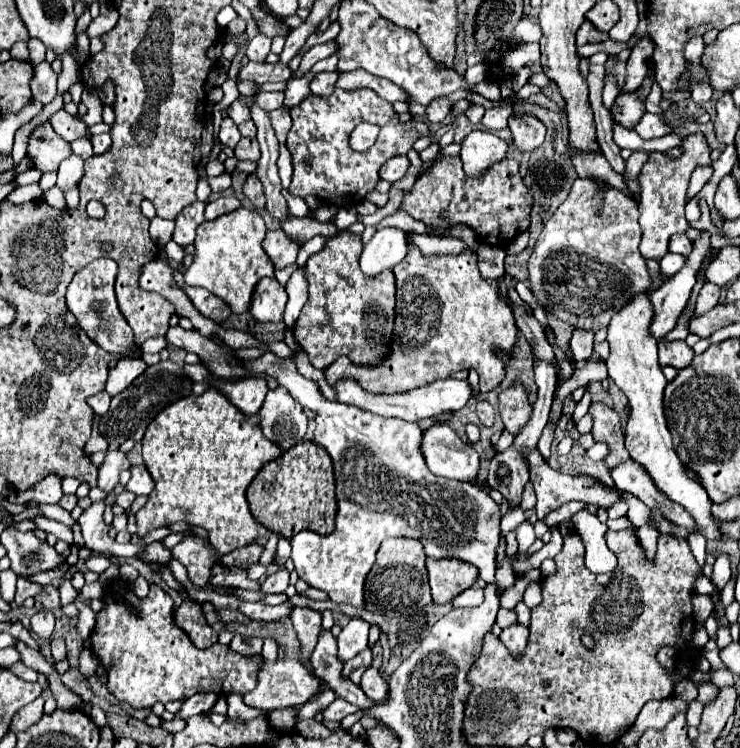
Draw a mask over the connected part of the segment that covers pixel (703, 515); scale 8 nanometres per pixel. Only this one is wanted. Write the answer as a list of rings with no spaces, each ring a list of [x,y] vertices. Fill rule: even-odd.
[[[642,293],[634,297],[622,311],[618,311],[608,327],[608,343],[610,343],[610,357],[606,361],[608,375],[626,393],[632,407],[632,415],[626,425],[626,449],[634,461],[646,467],[656,487],[664,491],[668,499],[680,503],[694,517],[698,533],[702,533],[706,539],[718,539],[720,531],[716,523],[710,519],[712,503],[708,499],[708,493],[702,489],[700,483],[688,479],[686,469],[680,463],[672,445],[672,435],[668,431],[662,407],[662,395],[668,381],[658,363],[658,341],[648,333],[650,319],[652,319],[652,303],[648,299],[648,293]]]

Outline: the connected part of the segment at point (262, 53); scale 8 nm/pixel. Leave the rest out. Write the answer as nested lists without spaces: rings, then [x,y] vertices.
[[[258,33],[258,35],[250,41],[246,55],[248,55],[252,61],[266,63],[268,53],[270,53],[270,39],[268,39],[268,37],[264,37],[262,33]]]

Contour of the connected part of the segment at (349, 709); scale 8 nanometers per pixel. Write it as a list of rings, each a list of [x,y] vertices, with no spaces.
[[[336,697],[336,699],[334,699],[334,701],[324,709],[322,717],[324,717],[324,721],[338,723],[338,721],[342,721],[346,715],[352,715],[352,713],[356,713],[356,711],[358,711],[358,707],[350,705],[346,699]]]

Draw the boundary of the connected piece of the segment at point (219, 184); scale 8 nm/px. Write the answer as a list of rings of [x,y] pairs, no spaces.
[[[224,171],[222,175],[218,175],[218,177],[212,177],[212,179],[208,179],[208,183],[210,183],[212,191],[214,191],[214,193],[218,193],[218,191],[224,191],[224,189],[228,189],[228,187],[232,185],[232,175]]]

